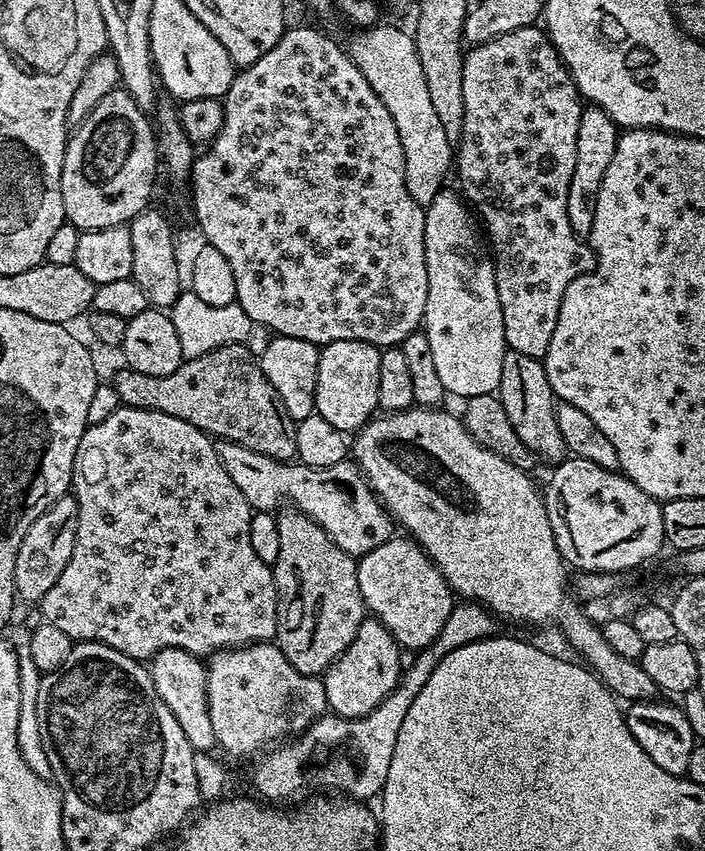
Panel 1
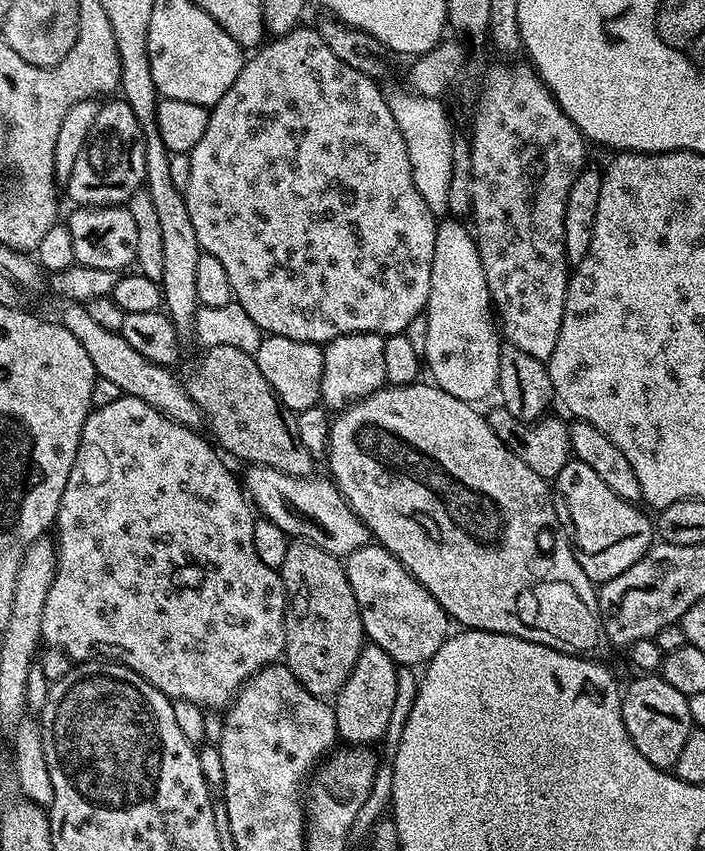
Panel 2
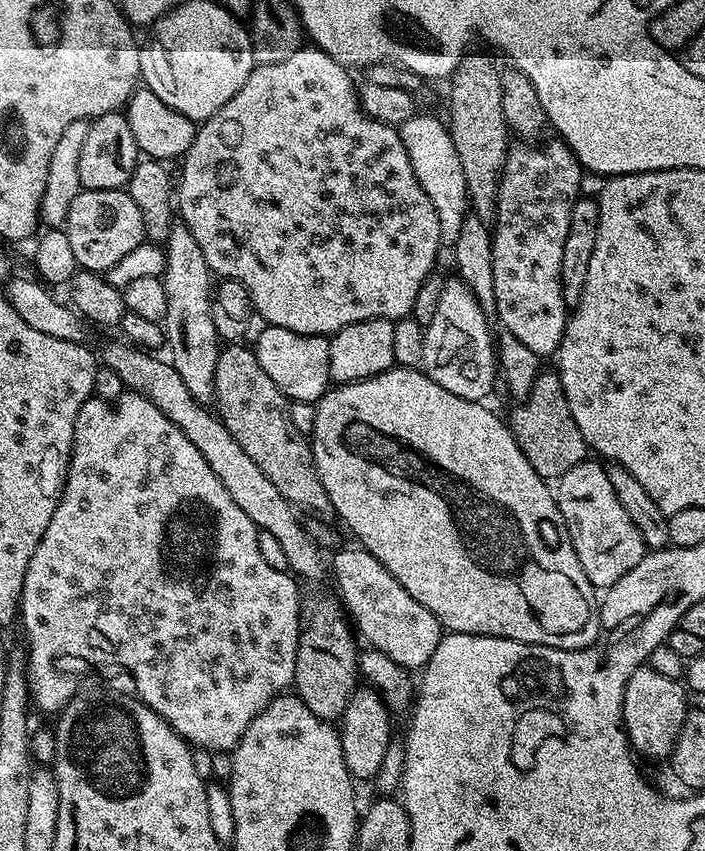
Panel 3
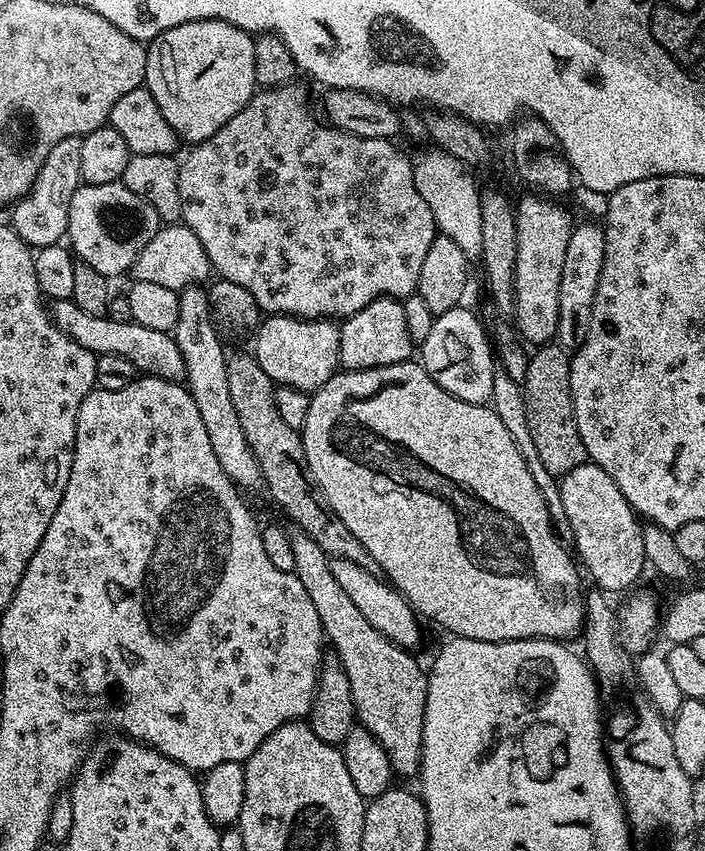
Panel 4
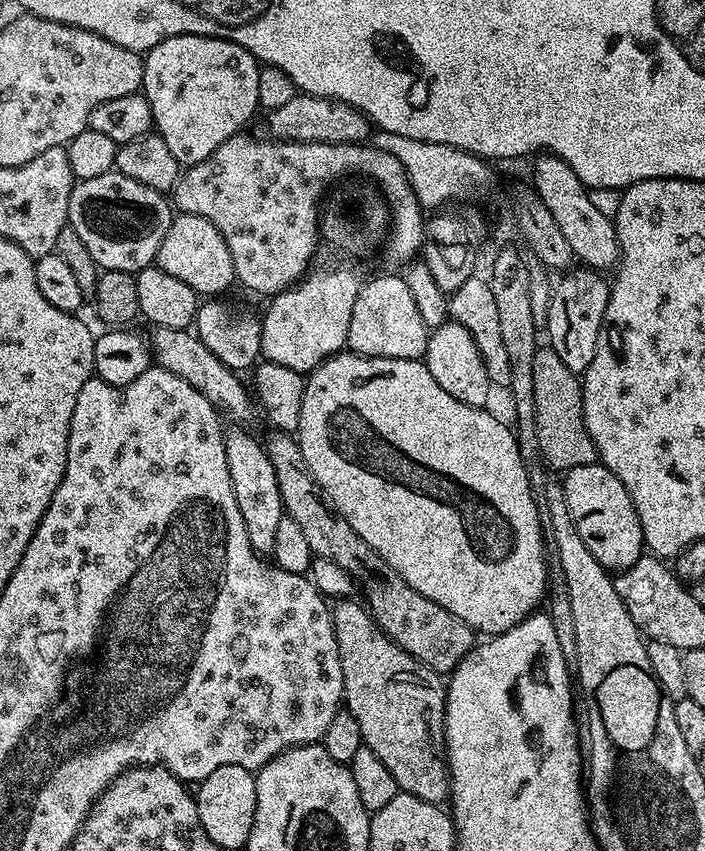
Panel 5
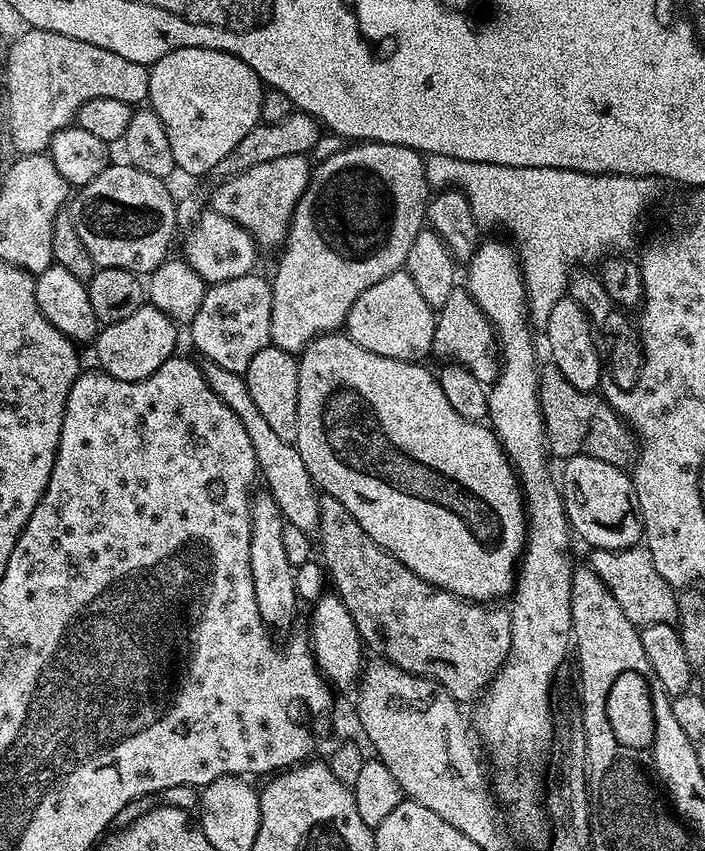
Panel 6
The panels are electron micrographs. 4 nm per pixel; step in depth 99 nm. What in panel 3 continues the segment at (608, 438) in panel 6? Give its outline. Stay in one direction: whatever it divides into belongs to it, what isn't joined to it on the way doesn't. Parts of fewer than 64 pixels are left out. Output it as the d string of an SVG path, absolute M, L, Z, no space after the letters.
M541 370L528 397L515 407L506 416L506 423L522 454L526 454L526 462L534 466L543 480L559 481L566 470L574 470L574 466L589 455L590 449L582 438L582 430L578 430L578 422L574 422L574 414L570 414L570 402L566 402L566 390L562 390L559 372Z

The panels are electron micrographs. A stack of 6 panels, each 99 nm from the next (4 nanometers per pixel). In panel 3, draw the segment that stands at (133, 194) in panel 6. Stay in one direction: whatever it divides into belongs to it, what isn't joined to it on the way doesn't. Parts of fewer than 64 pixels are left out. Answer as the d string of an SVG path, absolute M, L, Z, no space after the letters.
M115 188L114 190L81 190L78 198L70 206L70 214L66 231L70 238L70 246L74 249L74 258L81 269L89 272L107 273L110 266L122 262L122 257L130 254L134 246L145 243L144 223L134 198L126 190Z

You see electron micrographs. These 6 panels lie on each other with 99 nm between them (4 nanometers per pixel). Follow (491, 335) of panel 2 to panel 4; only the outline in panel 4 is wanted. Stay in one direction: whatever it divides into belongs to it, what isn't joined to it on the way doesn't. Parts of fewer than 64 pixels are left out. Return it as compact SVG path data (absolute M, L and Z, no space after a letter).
M467 306L451 308L436 316L430 334L419 345L418 356L425 370L454 398L471 404L488 404L494 390L494 348L480 320Z

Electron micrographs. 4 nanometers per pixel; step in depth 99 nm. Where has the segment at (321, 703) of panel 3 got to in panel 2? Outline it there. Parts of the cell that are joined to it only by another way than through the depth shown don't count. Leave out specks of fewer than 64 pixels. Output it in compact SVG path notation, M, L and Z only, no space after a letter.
M296 538L289 543L286 559L282 561L278 571L284 583L284 592L288 596L283 659L294 678L298 678L298 682L302 682L302 686L306 686L310 694L321 698L335 697L346 682L350 670L354 670L354 662L358 662L358 654L366 643L358 598L354 598L354 590L350 590L341 557L322 550L306 539Z

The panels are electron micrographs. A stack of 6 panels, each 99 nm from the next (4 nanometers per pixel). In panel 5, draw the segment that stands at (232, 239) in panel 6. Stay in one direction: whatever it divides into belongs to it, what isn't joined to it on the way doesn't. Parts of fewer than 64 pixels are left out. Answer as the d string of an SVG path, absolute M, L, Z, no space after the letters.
M180 212L173 215L170 230L166 230L166 238L158 246L155 267L161 268L173 278L186 282L190 290L201 297L216 296L227 290L231 284L237 283L234 270L234 258L230 258L230 246L218 234L218 230L206 218L198 214Z

